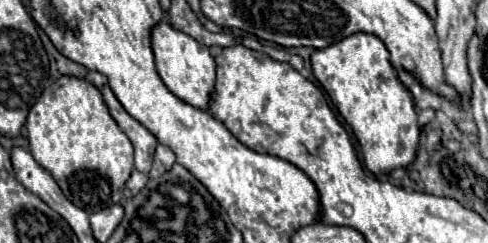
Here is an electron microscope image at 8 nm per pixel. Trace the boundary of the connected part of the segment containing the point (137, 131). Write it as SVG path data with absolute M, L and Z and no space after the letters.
M103 87L101 93L105 97L105 103L109 107L111 117L117 121L117 125L121 127L121 131L131 139L131 143L135 147L135 169L147 175L149 169L151 169L151 161L155 157L155 145L157 145L155 135L151 131L147 131L137 119L133 119L121 107L121 103L117 101L117 97L113 95L113 91L109 87Z

